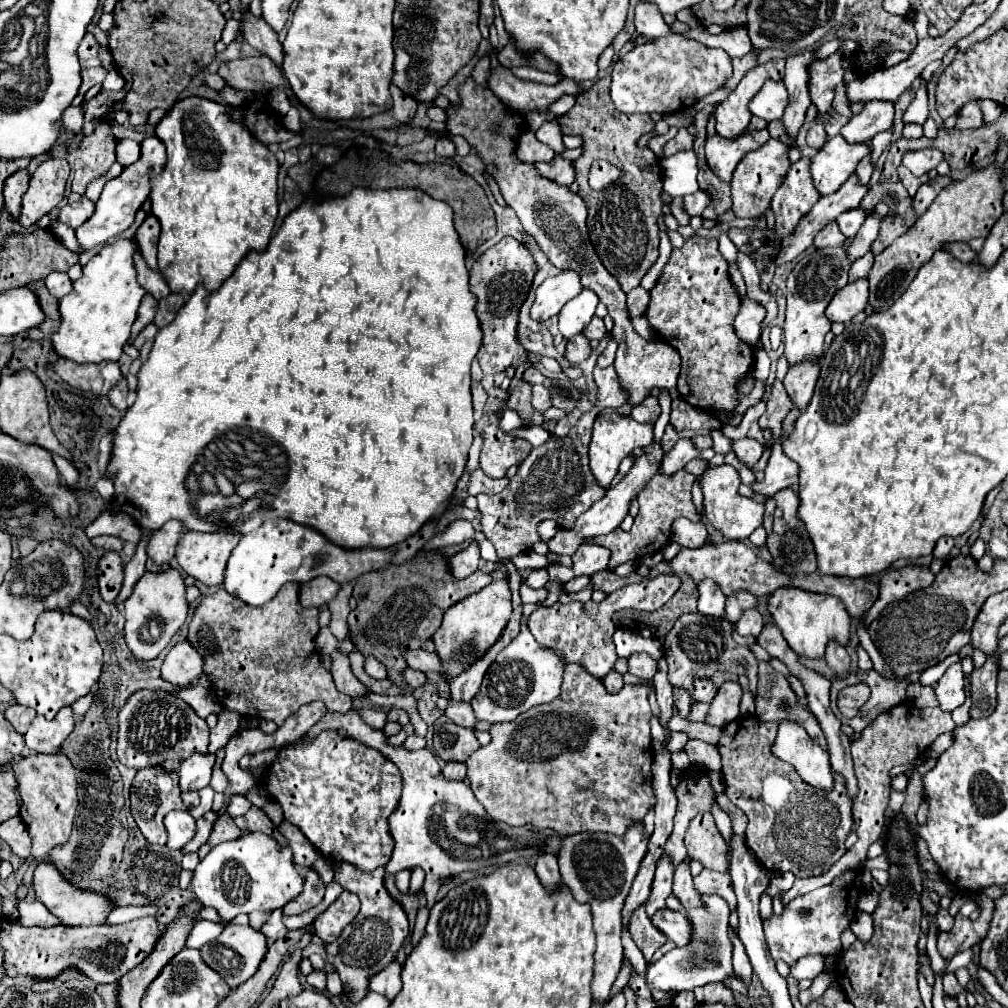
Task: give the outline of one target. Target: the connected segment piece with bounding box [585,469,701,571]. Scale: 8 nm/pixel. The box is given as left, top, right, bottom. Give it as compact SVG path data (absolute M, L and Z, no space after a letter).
M685 469L673 473L673 477L665 477L665 473L663 475L659 473L657 477L653 477L649 481L647 495L641 493L637 497L637 501L641 503L641 509L639 509L639 515L635 517L635 523L633 523L631 531L615 529L607 537L595 537L595 539L589 539L585 543L589 543L589 545L597 543L597 545L607 547L611 551L611 559L609 559L609 565L607 565L609 571L613 571L615 567L619 567L627 561L639 561L647 553L661 551L669 543L671 525L675 523L675 519L679 519L679 517L687 517L689 521L699 521L701 519L699 511L695 509L695 505L691 501L691 485L693 483L695 483L695 475L687 473Z

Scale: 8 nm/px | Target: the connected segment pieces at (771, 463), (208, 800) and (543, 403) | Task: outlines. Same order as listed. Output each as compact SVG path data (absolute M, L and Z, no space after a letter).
M775 443L771 447L771 457L767 461L767 469L765 469L765 479L753 485L755 493L761 493L765 497L773 497L777 491L785 489L785 487L793 487L797 485L797 465L795 461L791 461L789 457L785 457L785 453L781 453L781 443Z
M205 787L205 789L201 789L201 791L199 791L201 803L199 803L197 807L193 807L193 809L191 809L191 813L193 813L193 817L195 817L195 819L199 819L199 817L201 817L201 815L205 815L207 811L211 811L213 795L215 795L215 791L213 791L211 787Z
M533 385L532 387L532 406L535 410L543 412L551 407L551 399L547 388L543 385Z

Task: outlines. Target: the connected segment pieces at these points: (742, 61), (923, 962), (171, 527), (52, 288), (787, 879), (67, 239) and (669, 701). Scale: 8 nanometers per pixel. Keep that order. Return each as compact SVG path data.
M747 53L745 57L735 57L735 59L733 59L733 77L725 83L725 87L727 87L727 89L737 87L737 83L743 79L743 75L745 75L749 69L753 69L755 65L757 65L757 61L755 61L755 55L753 55L753 53Z
M926 951L919 956L919 963L921 965L919 971L923 973L927 983L933 986L935 983L935 975L930 968L930 960Z
M167 521L161 529L157 529L157 533L151 537L147 553L155 563L165 563L171 561L177 549L177 543L181 539L181 535L185 533L185 527L181 525L181 521Z
M53 271L45 277L45 287L49 289L49 293L53 293L53 297L61 299L65 297L67 293L73 291L73 281L69 279L67 273L59 273L59 271Z
M791 872L775 873L764 892L774 899L778 894L785 894L789 891L793 886L794 881L795 876Z
M53 219L53 221L51 221L51 229L53 229L53 233L61 239L61 243L63 243L67 249L71 249L73 253L77 251L77 239L75 239L75 231L73 231L71 227L67 227L67 225L61 223L59 219Z
M661 659L657 663L657 673L653 677L653 685L655 685L655 693L657 693L657 703L661 707L661 725L665 727L667 731L667 737L669 737L669 729L667 729L667 721L671 719L671 709L673 709L673 685L669 683L667 679L667 661Z

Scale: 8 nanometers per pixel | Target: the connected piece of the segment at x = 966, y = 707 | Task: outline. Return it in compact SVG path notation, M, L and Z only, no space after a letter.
M965 675L965 689L967 689L967 699L965 699L965 703L951 713L955 725L963 725L963 723L969 719L969 711L971 711L971 707L973 707L973 701L971 701L971 683L969 683L969 679L971 679L971 675Z

